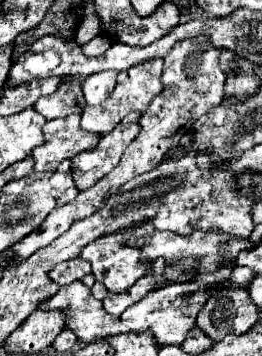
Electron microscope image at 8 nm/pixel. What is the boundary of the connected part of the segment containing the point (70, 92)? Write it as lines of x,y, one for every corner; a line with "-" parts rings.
60,84
60,88
54,94
46,96
34,104
34,108
48,120
64,118
68,114
80,112
84,106
86,106
86,102
84,102
84,96
82,96
82,90
78,84

